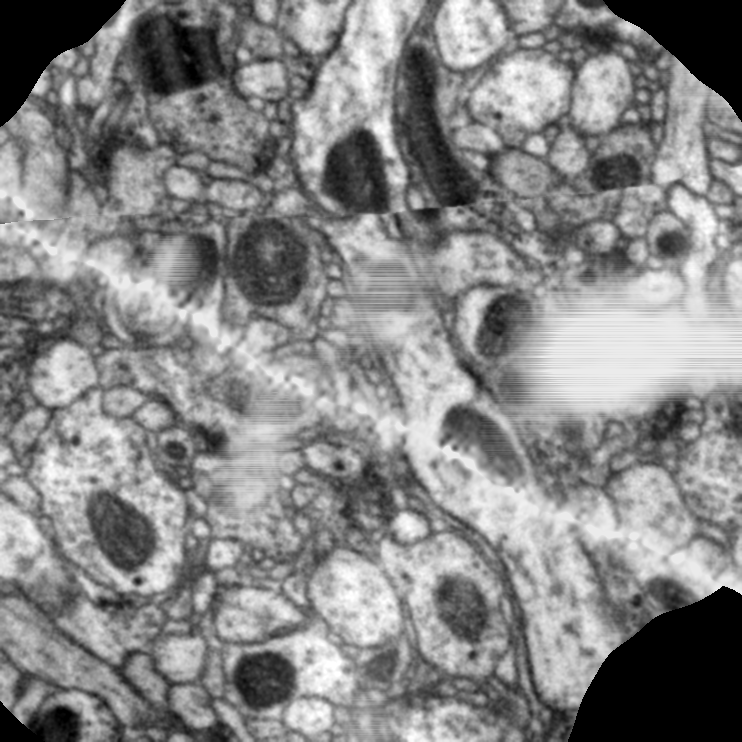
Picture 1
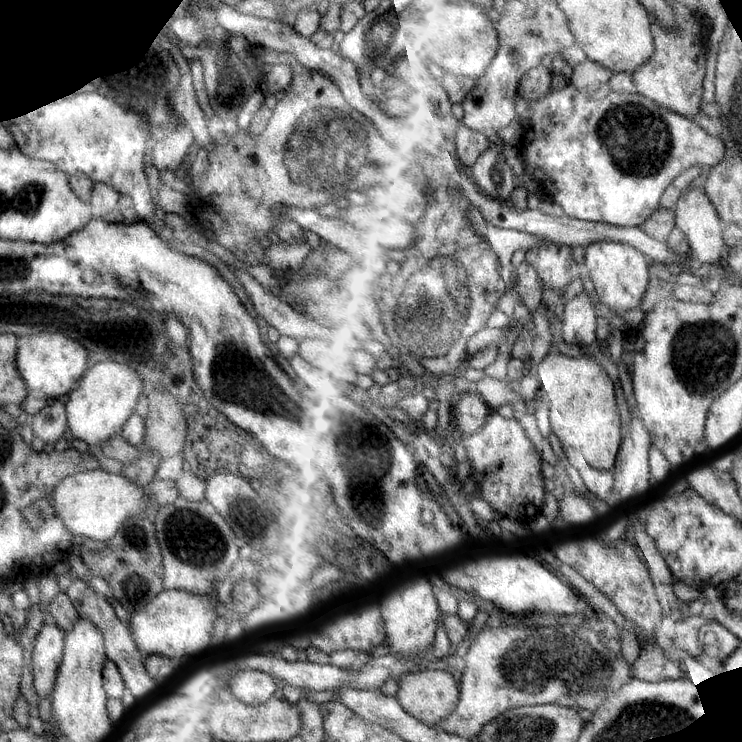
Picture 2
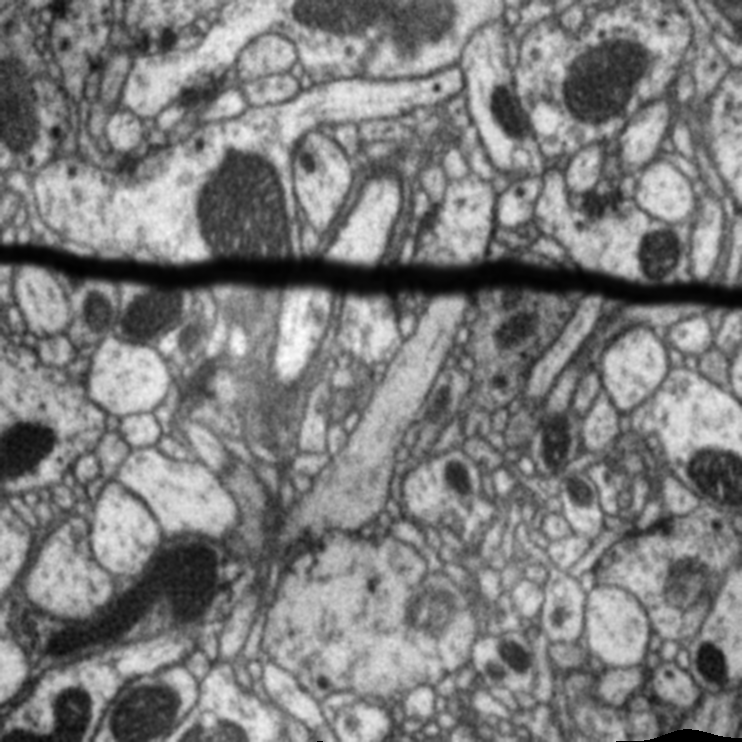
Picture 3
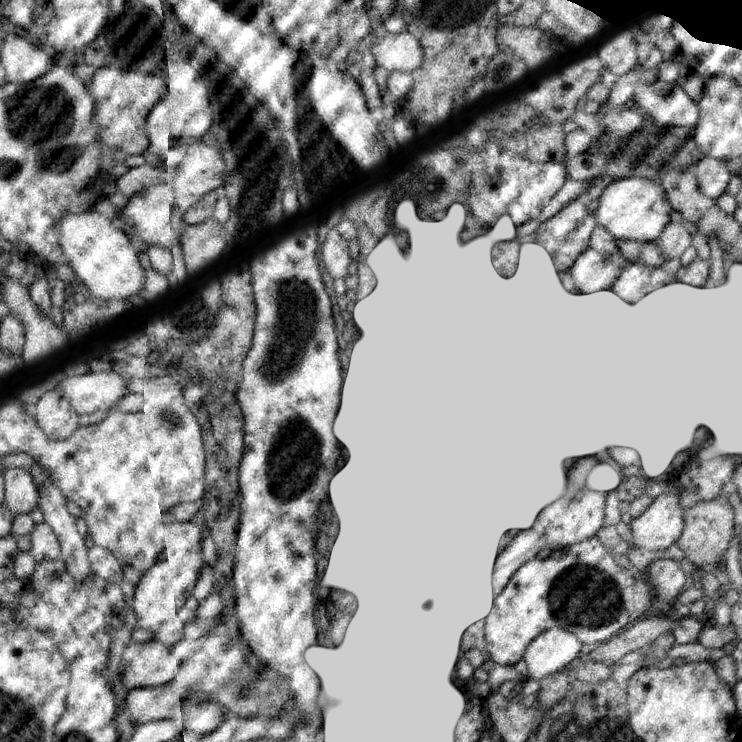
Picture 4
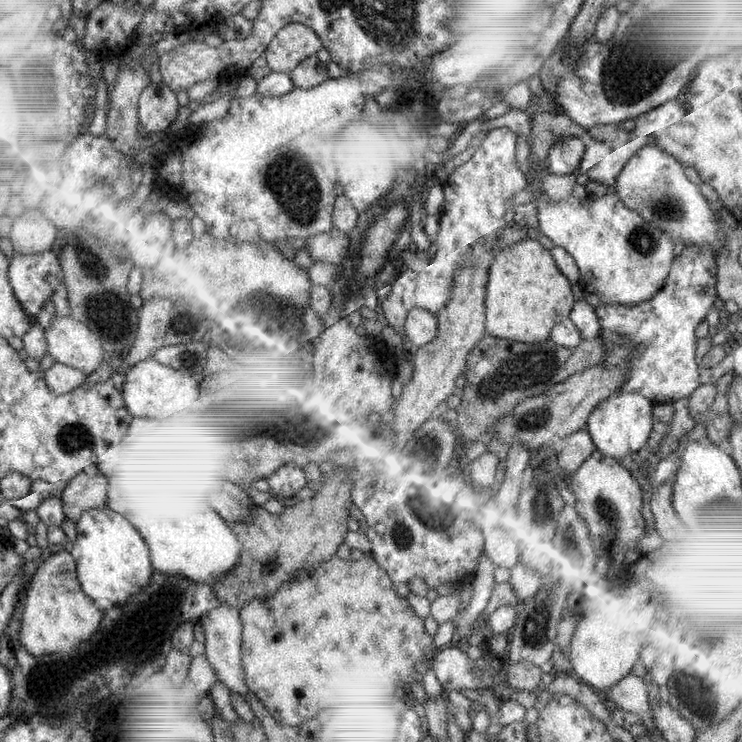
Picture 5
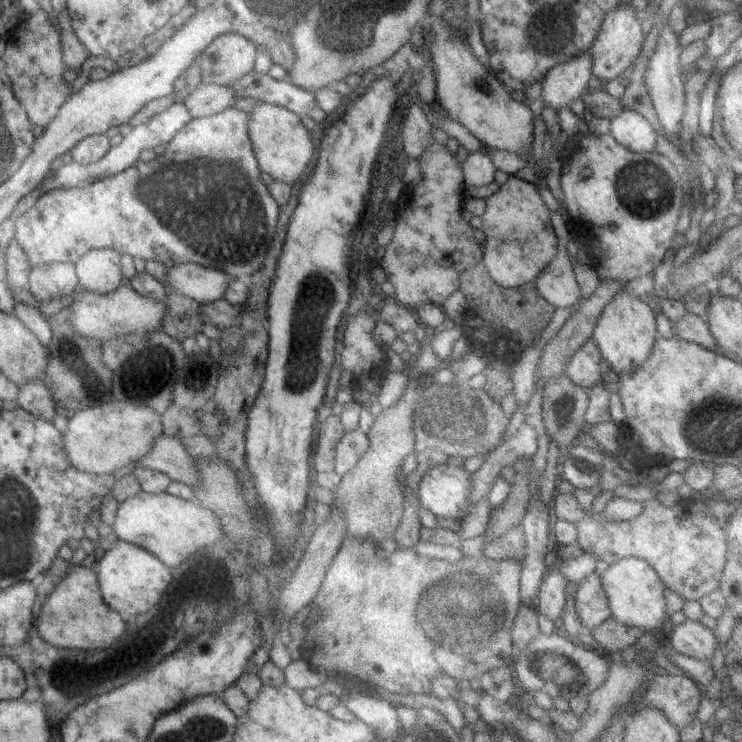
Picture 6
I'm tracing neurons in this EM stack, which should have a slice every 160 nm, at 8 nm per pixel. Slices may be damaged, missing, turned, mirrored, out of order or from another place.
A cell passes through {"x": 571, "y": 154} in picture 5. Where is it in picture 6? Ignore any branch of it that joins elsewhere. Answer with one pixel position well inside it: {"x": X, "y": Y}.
{"x": 477, "y": 169}

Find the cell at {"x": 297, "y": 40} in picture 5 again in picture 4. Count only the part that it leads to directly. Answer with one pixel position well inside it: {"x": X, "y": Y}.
{"x": 149, "y": 663}

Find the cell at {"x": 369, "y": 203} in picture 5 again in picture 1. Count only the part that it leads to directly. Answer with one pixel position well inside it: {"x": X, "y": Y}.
{"x": 652, "y": 509}

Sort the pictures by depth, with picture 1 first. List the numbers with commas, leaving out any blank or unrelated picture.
1, 4, 2, 6, 3, 5

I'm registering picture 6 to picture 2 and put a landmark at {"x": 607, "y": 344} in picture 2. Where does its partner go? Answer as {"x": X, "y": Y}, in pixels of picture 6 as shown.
{"x": 572, "y": 252}

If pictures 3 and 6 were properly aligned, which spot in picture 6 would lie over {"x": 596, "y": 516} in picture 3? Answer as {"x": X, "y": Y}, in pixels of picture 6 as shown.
{"x": 614, "y": 500}

